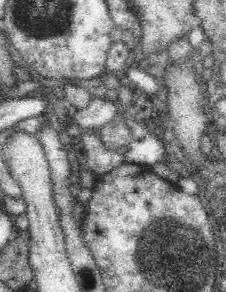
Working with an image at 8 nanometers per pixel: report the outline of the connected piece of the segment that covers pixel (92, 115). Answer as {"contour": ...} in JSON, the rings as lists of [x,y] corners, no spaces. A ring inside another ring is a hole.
{"contour":[[[92,96],[85,108],[71,111],[69,121],[77,124],[83,132],[90,132],[91,128],[97,129],[105,123],[111,122],[119,111],[119,106],[113,99]]]}

